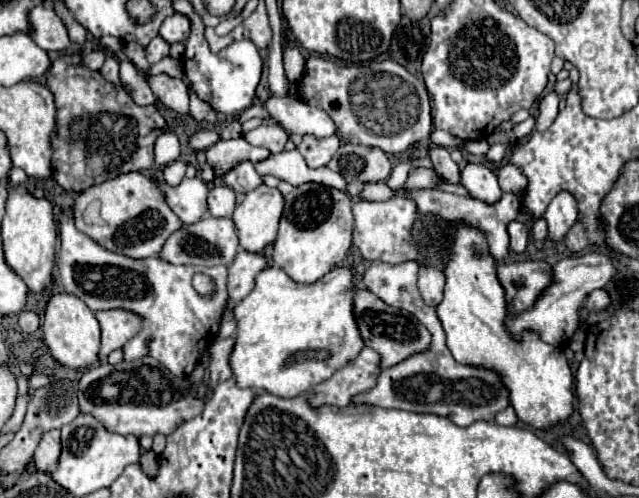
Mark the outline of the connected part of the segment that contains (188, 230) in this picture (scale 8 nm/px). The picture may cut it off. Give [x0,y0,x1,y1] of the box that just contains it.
[161,217,239,265]

